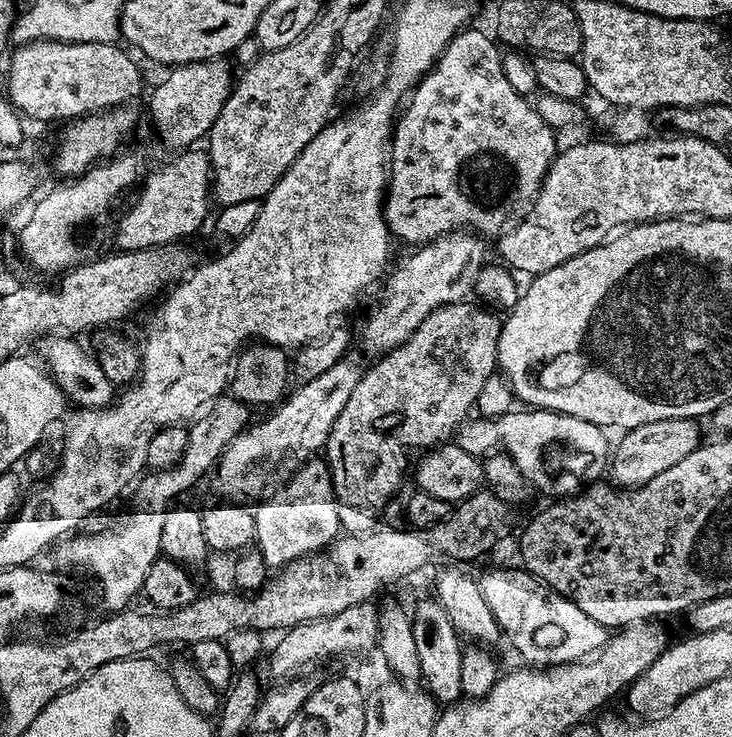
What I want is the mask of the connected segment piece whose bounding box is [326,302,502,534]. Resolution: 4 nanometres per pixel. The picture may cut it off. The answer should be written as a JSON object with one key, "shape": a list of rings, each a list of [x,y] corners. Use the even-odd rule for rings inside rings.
{"shape":[[[470,303],[446,304],[430,313],[404,344],[399,345],[392,352],[387,352],[380,359],[377,359],[373,363],[376,364],[373,368],[371,366],[365,367],[364,376],[358,382],[358,386],[354,386],[353,392],[350,393],[350,398],[346,401],[346,406],[342,406],[342,414],[338,414],[338,422],[334,422],[334,426],[328,435],[326,463],[332,475],[332,489],[336,495],[340,527],[345,533],[367,534],[377,527],[378,521],[376,519],[379,518],[380,511],[387,506],[388,499],[399,490],[400,483],[403,482],[404,475],[408,472],[408,455],[411,454],[412,448],[431,450],[443,445],[445,442],[451,441],[455,437],[460,425],[469,419],[470,413],[475,409],[478,394],[482,394],[482,386],[486,386],[486,378],[490,378],[497,371],[496,359],[498,358],[501,317],[495,311],[489,310],[479,303]]]}

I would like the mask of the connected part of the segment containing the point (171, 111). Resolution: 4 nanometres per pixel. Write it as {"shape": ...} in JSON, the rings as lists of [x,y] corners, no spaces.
{"shape":[[[224,58],[203,60],[197,64],[177,64],[171,70],[165,71],[168,73],[165,74],[164,81],[153,90],[152,97],[148,100],[148,108],[152,111],[152,124],[166,147],[172,148],[171,150],[187,150],[207,137],[222,106],[228,101],[228,96],[232,92],[234,72],[232,76],[231,70],[228,69],[228,62]]]}

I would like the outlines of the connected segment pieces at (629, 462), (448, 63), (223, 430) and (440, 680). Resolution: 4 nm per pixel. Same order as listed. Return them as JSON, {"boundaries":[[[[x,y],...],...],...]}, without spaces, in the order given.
{"boundaries":[[[[670,418],[662,422],[646,422],[646,426],[627,429],[620,441],[615,441],[614,451],[610,456],[611,483],[621,490],[637,488],[650,478],[658,478],[662,470],[670,470],[670,466],[682,462],[686,454],[690,454],[695,448],[700,447],[702,437],[700,428],[695,419]]],[[[465,27],[448,43],[444,53],[436,59],[436,65],[412,89],[402,111],[394,121],[388,154],[388,187],[384,198],[384,221],[388,224],[389,233],[395,239],[397,236],[404,244],[426,245],[432,240],[439,240],[441,236],[461,230],[471,230],[476,234],[485,232],[486,235],[493,236],[493,238],[499,237],[505,229],[531,213],[532,203],[538,198],[540,187],[548,173],[548,167],[558,155],[557,133],[538,116],[529,97],[510,86],[503,69],[501,45],[489,33],[488,37],[486,33],[479,32],[478,29],[472,27]]],[[[231,398],[217,399],[188,428],[188,441],[186,442],[184,456],[181,457],[179,462],[173,464],[171,468],[165,468],[157,471],[155,474],[148,474],[152,476],[145,475],[139,481],[139,484],[141,483],[141,490],[144,492],[153,492],[156,496],[172,496],[175,492],[184,492],[187,488],[192,487],[199,480],[203,472],[208,471],[209,473],[216,466],[220,455],[224,452],[224,447],[237,434],[249,427],[250,419],[248,420],[248,415],[250,415],[248,405],[241,404],[239,400],[233,400]]],[[[435,598],[424,600],[411,613],[414,647],[418,649],[418,666],[423,687],[436,701],[437,705],[455,704],[462,693],[462,639],[451,625],[446,610]]]]}

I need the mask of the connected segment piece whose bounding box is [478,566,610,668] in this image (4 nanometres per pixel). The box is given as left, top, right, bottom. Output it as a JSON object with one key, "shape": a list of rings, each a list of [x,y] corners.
{"shape":[[[523,567],[492,568],[478,576],[482,596],[493,612],[503,639],[516,647],[523,663],[538,668],[552,668],[556,664],[569,664],[586,660],[600,651],[610,635],[590,614],[578,610],[570,598],[558,594],[531,576]]]}

